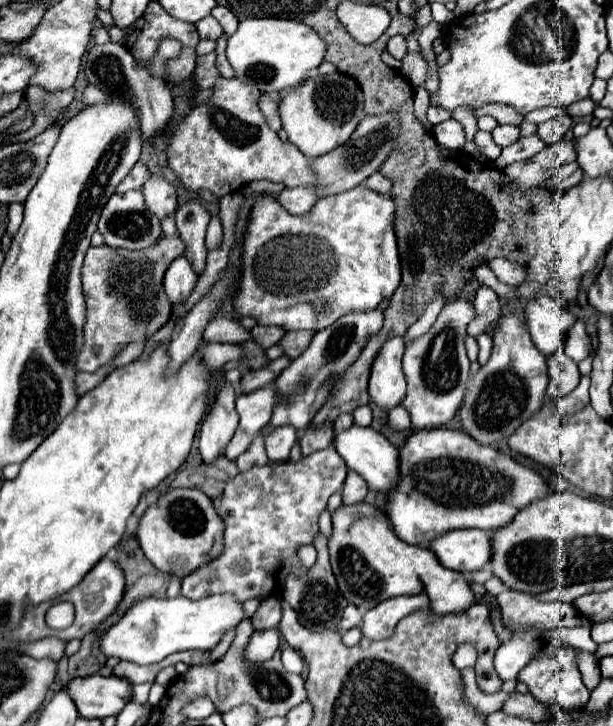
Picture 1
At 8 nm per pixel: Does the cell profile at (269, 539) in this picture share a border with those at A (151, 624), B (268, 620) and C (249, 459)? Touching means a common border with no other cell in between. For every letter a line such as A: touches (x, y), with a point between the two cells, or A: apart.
A: touches (213, 595)
B: touches (270, 596)
C: touches (253, 467)

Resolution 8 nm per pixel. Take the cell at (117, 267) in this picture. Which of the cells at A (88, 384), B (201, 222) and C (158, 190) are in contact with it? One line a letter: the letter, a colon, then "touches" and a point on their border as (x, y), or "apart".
A: touches (93, 371)
B: touches (179, 234)
C: touches (167, 215)

